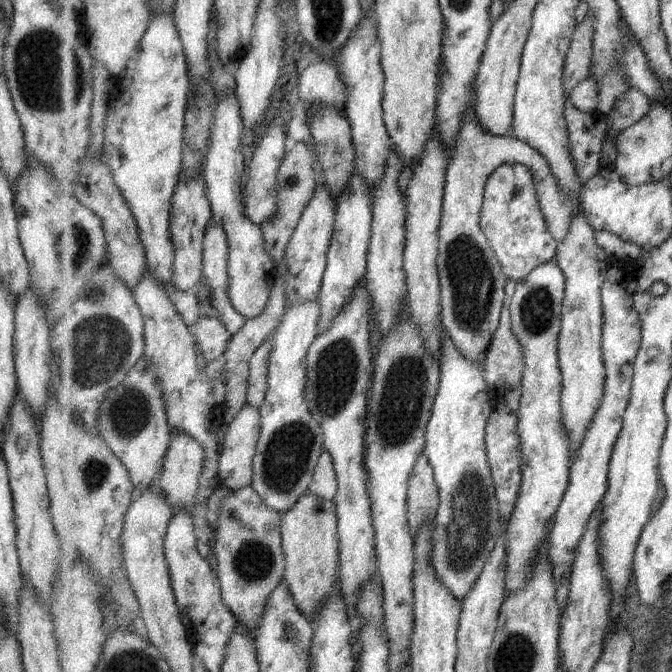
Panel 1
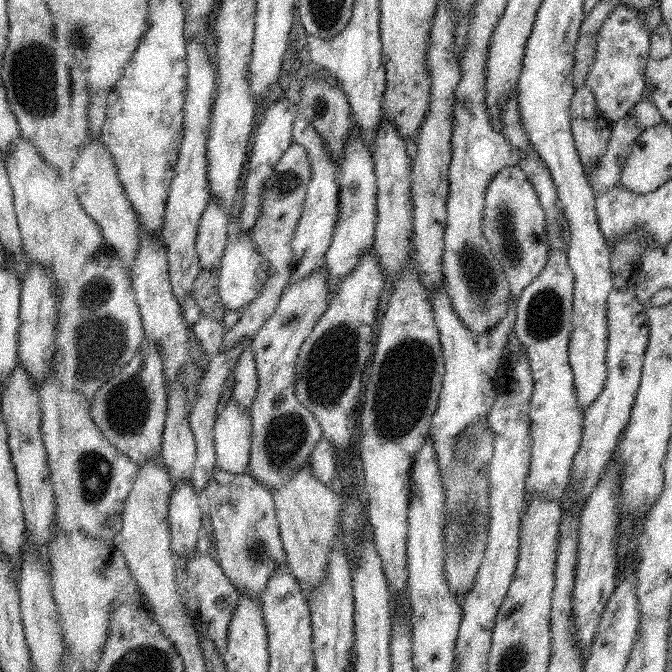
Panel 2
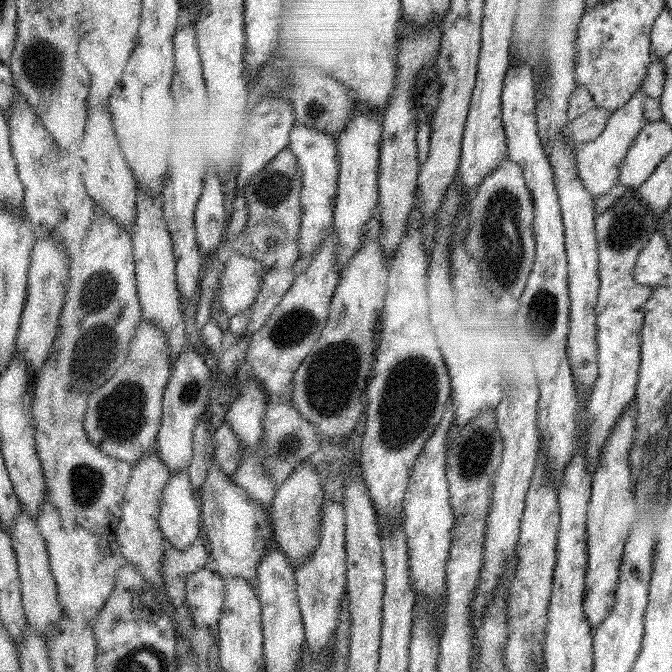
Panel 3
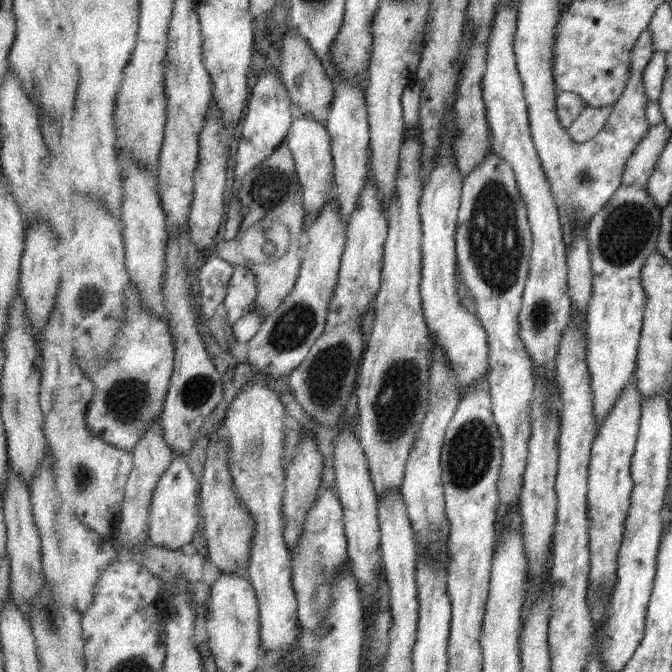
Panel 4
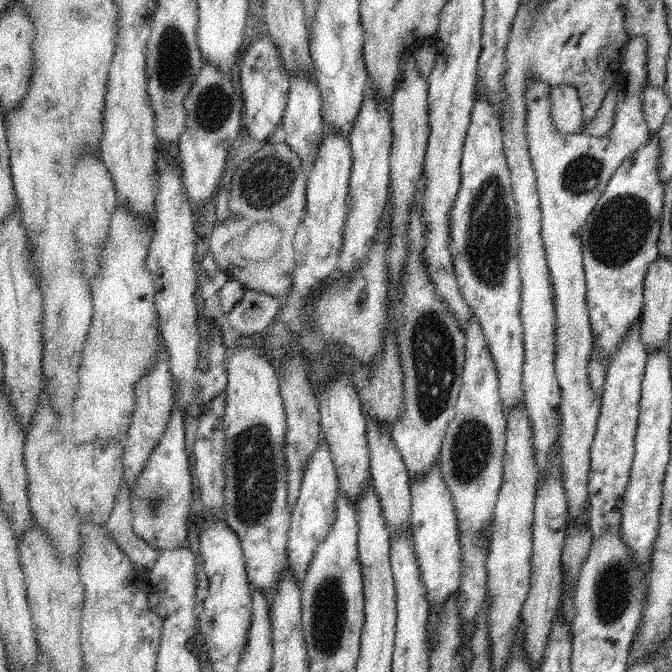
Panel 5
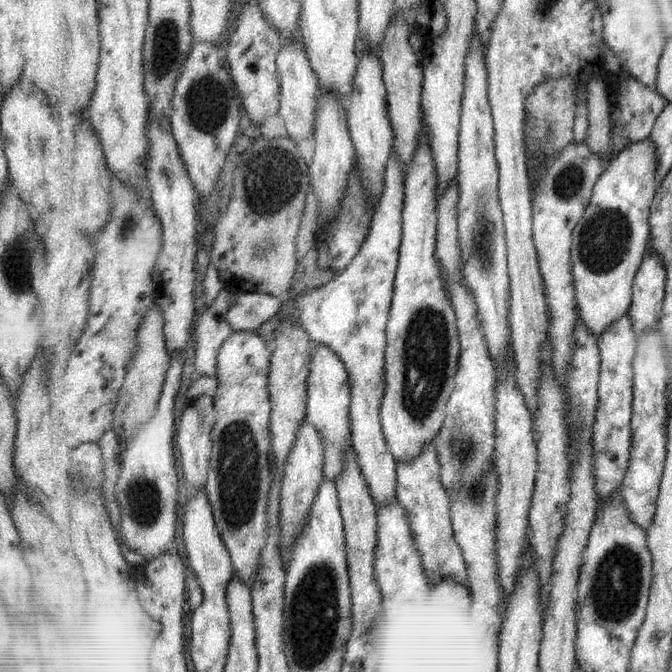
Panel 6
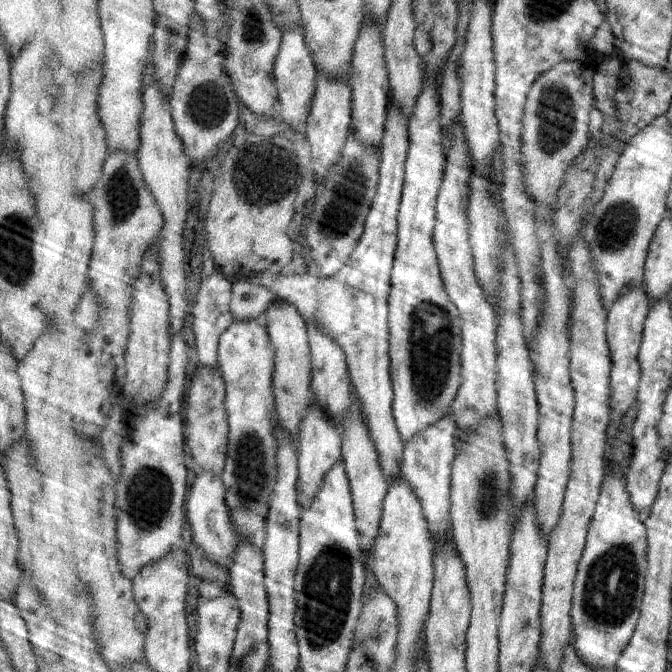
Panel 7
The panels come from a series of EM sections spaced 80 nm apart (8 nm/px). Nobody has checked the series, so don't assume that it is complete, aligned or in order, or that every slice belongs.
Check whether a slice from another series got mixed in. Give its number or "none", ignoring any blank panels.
none

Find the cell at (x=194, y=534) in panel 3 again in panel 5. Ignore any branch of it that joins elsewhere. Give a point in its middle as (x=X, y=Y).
(x=162, y=500)

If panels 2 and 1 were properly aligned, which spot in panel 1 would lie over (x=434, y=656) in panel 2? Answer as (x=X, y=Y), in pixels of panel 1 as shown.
(x=436, y=644)

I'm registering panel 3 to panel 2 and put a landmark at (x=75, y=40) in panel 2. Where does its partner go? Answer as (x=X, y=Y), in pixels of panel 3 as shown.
(x=82, y=30)

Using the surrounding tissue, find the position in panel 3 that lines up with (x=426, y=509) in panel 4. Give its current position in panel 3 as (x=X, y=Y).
(x=427, y=507)

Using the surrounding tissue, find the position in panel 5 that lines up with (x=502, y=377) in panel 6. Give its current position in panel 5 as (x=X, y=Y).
(x=509, y=372)

